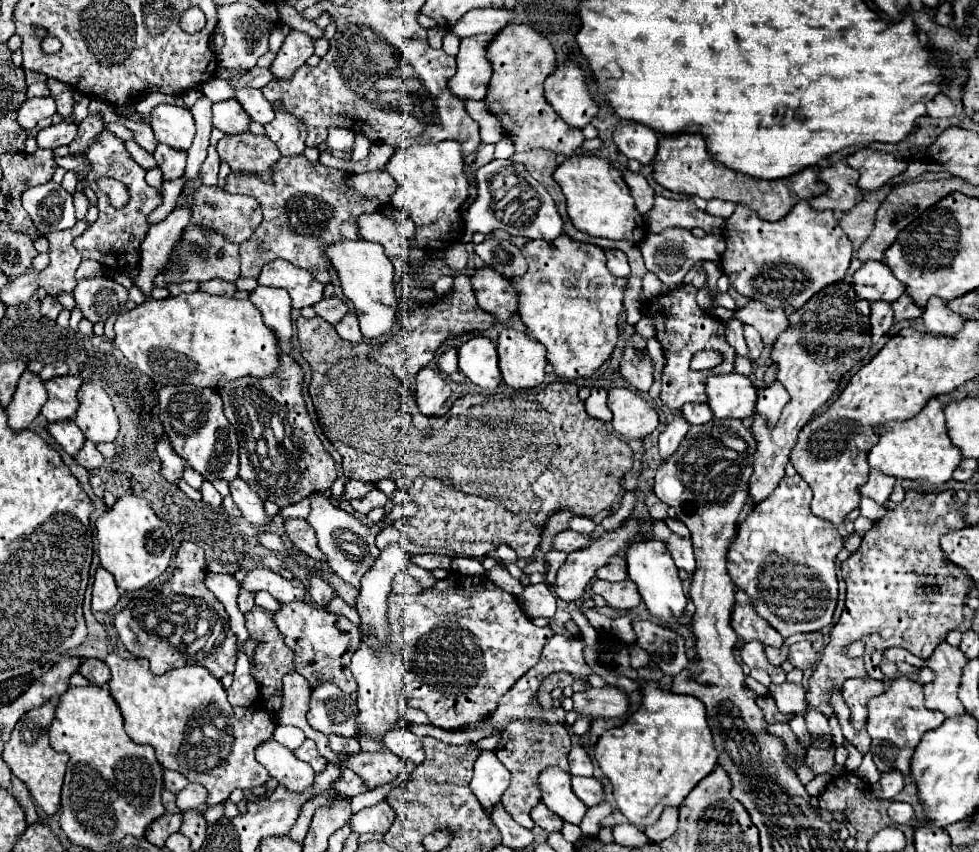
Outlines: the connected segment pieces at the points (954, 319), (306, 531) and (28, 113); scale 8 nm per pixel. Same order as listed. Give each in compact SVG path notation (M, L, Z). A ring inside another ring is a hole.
M931 298L929 304L923 310L923 324L933 334L957 334L963 326L963 318L959 314L953 314L947 304L939 298Z
M287 518L287 520L283 520L283 528L297 550L301 550L303 554L307 554L315 560L325 560L325 556L317 548L315 530L313 530L313 526L309 526L309 522L305 518Z
M43 96L43 98L27 98L23 102L23 106L17 112L17 122L29 130L35 128L39 120L49 118L55 114L55 102L51 96Z

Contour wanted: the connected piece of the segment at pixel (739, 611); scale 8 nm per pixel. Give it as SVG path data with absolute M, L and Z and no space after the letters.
M741 590L735 592L735 606L731 612L731 628L737 632L741 642L753 642L759 640L765 646L781 648L783 646L783 636L769 626L755 610L749 606L749 598L741 594Z

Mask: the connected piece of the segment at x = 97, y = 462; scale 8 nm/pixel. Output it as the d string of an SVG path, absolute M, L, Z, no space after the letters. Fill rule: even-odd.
M85 442L85 446L83 446L83 450L75 456L75 460L81 464L81 466L85 466L87 470L95 470L95 468L99 468L103 462L105 462L105 458L103 458L103 454L97 450L97 444L95 442Z

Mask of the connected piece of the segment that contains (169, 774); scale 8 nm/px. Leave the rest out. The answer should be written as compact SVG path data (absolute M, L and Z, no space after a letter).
M165 770L165 790L177 794L181 792L185 786L189 784L189 780L183 774L177 774L173 770Z

